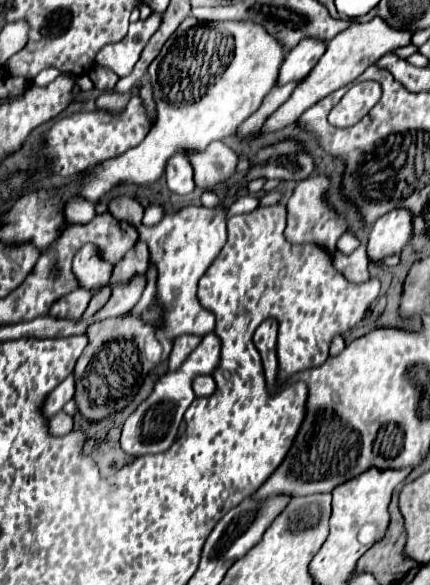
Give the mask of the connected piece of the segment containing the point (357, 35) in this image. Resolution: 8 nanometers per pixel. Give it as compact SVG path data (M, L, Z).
M374 18L368 24L352 24L350 28L346 28L344 32L340 32L336 38L332 38L326 46L324 56L320 58L320 62L312 68L312 72L294 88L292 96L272 114L268 116L268 120L262 124L262 128L258 130L258 134L270 134L270 132L278 132L284 130L286 126L294 124L298 120L298 116L308 110L310 106L314 106L318 100L322 100L324 96L328 96L330 92L354 82L354 78L358 78L370 64L374 64L380 56L392 52L398 46L406 46L410 44L412 32L404 32L404 30L392 30L382 18Z

